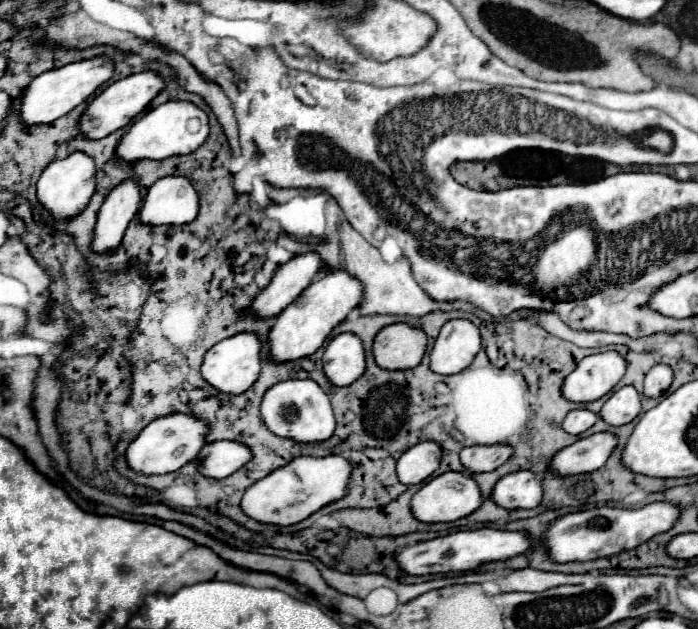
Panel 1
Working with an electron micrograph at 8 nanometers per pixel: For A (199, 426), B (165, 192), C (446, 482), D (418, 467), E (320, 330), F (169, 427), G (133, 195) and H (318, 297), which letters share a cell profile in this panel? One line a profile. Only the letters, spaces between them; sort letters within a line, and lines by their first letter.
A F
B
C
D
E H
G

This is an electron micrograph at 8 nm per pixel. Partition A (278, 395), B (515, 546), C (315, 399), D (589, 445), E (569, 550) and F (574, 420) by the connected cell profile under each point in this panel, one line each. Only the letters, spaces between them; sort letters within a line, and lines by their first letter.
A C
B
D
E
F

